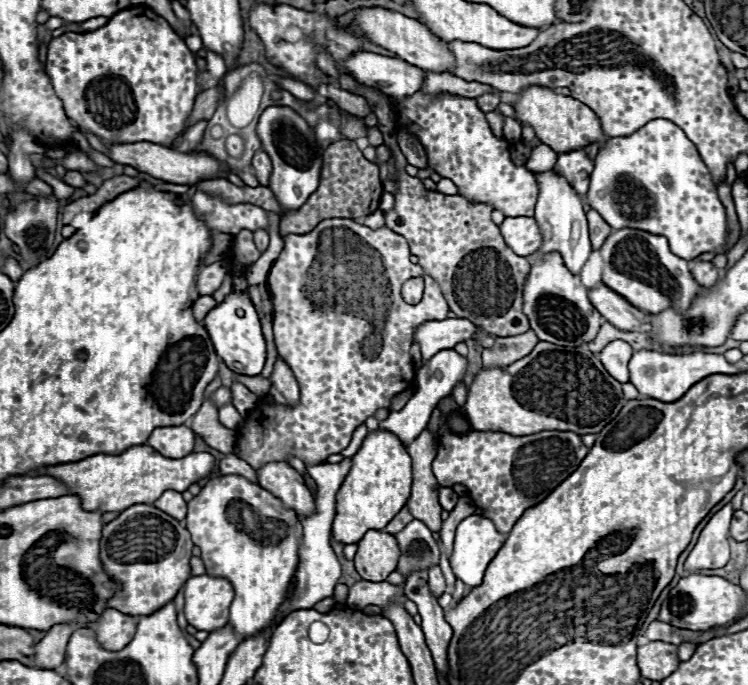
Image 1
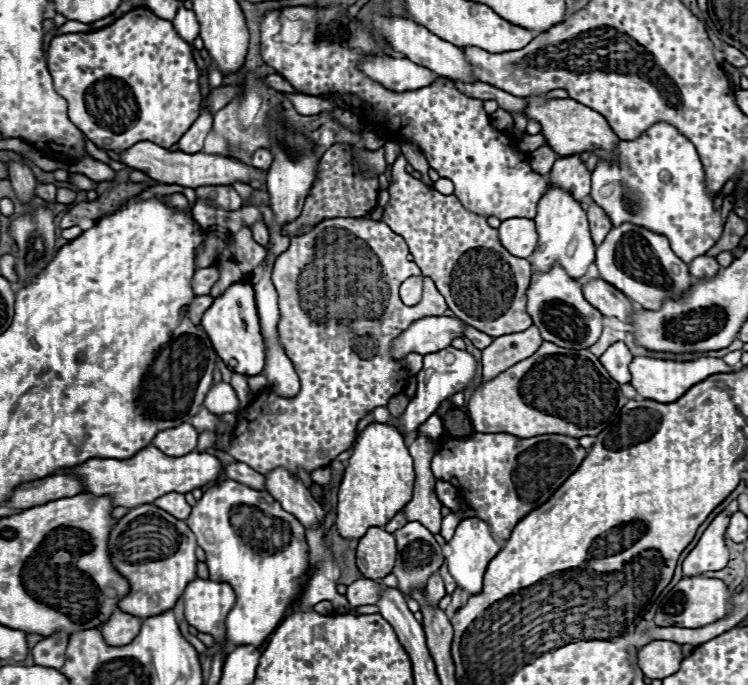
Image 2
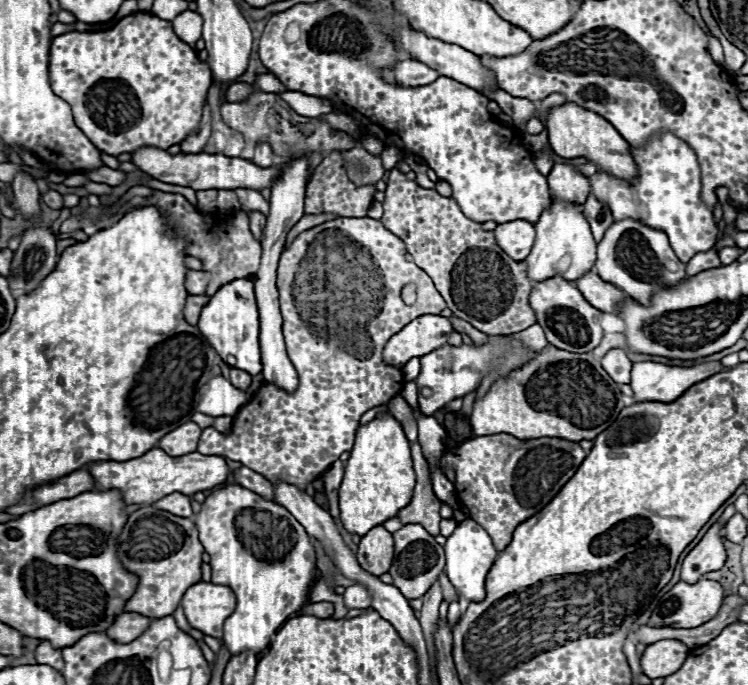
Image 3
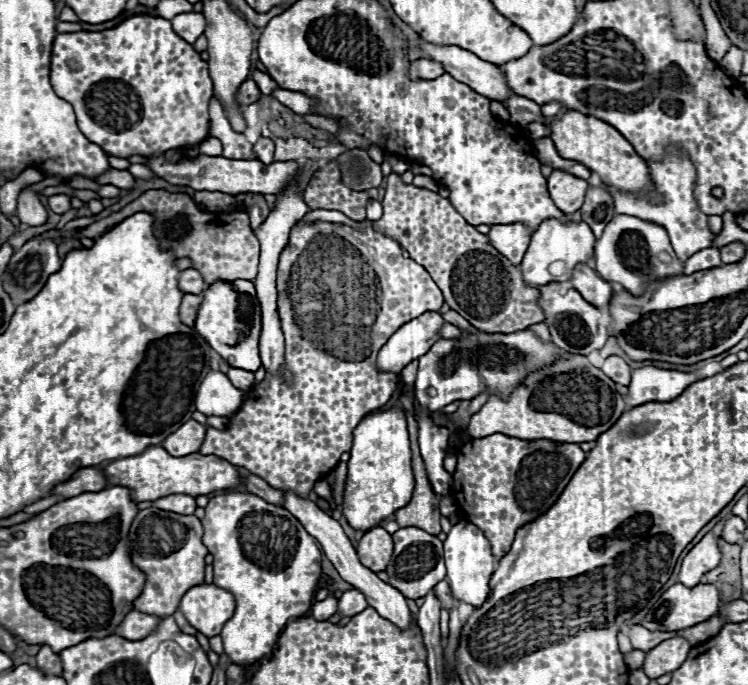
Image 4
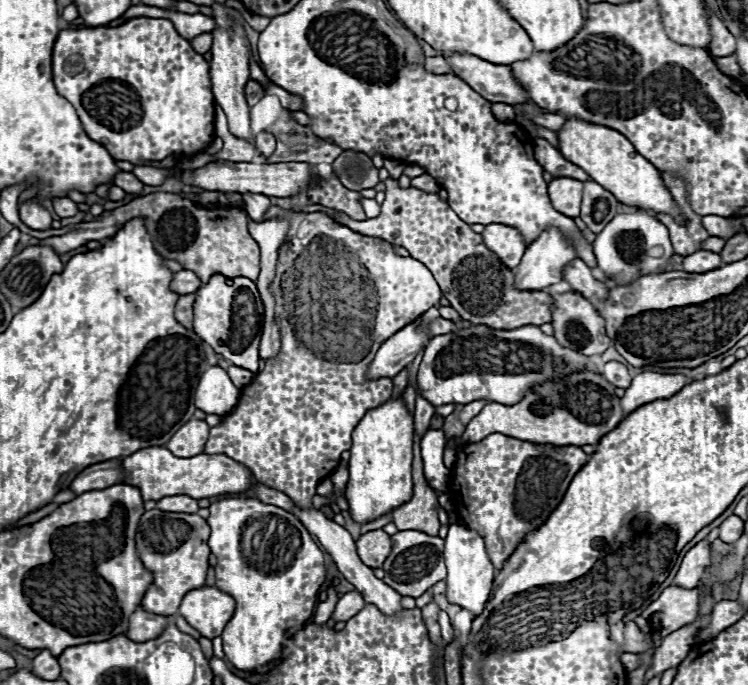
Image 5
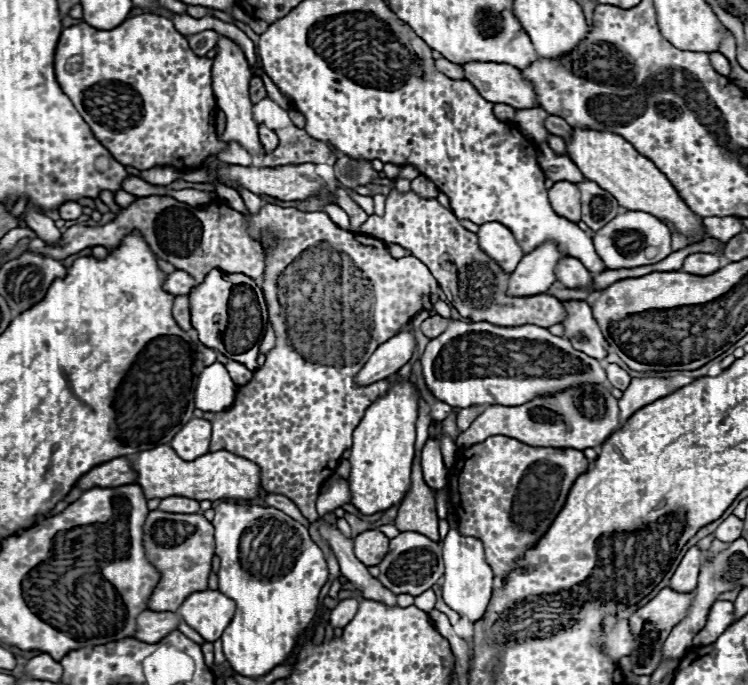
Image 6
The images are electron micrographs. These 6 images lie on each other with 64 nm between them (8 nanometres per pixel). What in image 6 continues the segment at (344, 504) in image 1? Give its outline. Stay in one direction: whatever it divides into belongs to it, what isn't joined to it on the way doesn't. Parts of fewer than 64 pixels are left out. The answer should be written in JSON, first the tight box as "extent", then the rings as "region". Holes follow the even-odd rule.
{"extent":[350,374,418,514],"region":[[[398,374],[388,378],[388,392],[368,406],[364,418],[354,430],[354,444],[350,448],[350,492],[352,504],[360,514],[376,514],[398,504],[410,490],[410,468],[414,458],[416,420],[418,420],[418,390],[410,380],[398,380]]]}

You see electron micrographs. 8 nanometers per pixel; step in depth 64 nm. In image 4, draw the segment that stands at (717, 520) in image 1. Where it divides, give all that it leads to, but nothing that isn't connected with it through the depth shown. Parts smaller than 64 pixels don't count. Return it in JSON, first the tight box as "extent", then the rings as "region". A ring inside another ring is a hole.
{"extent":[678,532,720,586],"region":[[[708,532],[682,560],[682,568],[678,574],[678,582],[684,582],[684,586],[696,586],[700,584],[700,578],[716,568],[720,564],[720,550],[716,546],[716,538],[712,532]]]}

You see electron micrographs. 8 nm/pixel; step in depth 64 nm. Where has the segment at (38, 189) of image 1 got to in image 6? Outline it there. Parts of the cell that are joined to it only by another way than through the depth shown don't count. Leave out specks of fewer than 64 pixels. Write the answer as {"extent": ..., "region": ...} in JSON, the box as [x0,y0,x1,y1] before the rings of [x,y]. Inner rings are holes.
{"extent":[58,202,82,220],"region":[[[66,202],[66,204],[60,206],[58,214],[64,220],[76,220],[78,216],[82,216],[82,206],[78,202]]]}

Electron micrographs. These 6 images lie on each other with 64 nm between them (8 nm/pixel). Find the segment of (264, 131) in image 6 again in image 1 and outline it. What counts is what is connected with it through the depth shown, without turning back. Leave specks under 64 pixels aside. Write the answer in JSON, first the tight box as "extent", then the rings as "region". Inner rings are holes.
{"extent":[252,150,272,186],"region":[[[258,150],[258,152],[254,154],[254,158],[252,158],[252,166],[254,166],[254,170],[256,170],[256,178],[260,180],[260,184],[266,186],[266,184],[268,184],[270,170],[272,170],[268,154],[266,154],[264,150]]]}

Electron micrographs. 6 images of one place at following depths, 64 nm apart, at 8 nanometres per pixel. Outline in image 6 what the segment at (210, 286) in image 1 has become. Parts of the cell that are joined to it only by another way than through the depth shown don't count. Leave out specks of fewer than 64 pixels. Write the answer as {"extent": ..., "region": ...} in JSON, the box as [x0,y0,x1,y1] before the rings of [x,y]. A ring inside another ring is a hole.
{"extent":[164,270,196,296],"region":[[[174,270],[172,274],[166,276],[164,280],[164,290],[174,294],[174,296],[182,296],[182,294],[188,294],[196,284],[196,280],[192,276],[188,276],[186,272],[182,270]]]}

